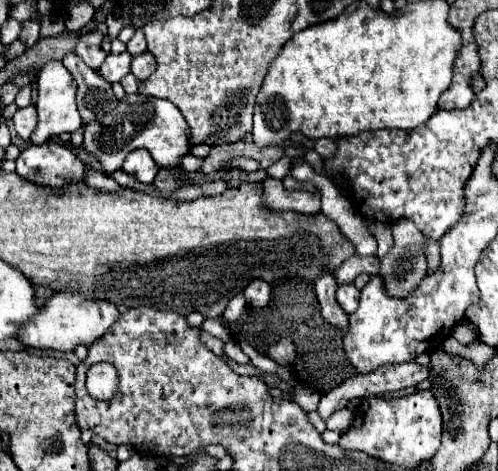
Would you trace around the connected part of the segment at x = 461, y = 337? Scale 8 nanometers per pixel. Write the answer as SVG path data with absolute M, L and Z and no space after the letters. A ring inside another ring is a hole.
M460 322L454 330L452 330L452 336L460 342L460 344L470 344L477 339L477 330L475 326L472 326L472 322Z

